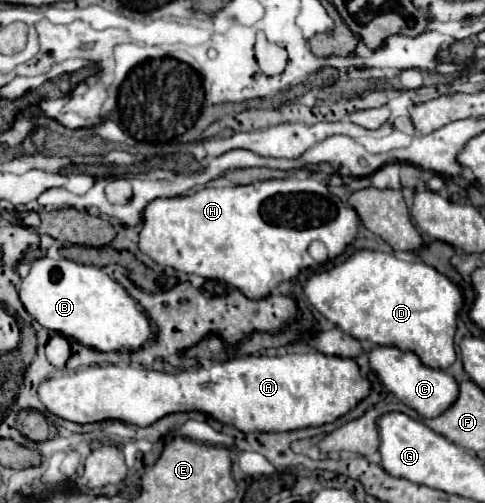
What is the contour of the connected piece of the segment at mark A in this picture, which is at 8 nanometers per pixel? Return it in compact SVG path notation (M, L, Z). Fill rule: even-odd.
M307 352L307 354L285 354L285 356L235 354L228 359L232 360L217 362L211 368L199 368L197 372L181 370L177 374L167 374L157 370L147 372L131 366L121 368L115 364L89 366L73 374L63 374L59 378L45 380L39 386L39 398L51 414L77 424L121 420L135 426L151 426L159 418L173 412L203 412L223 424L235 426L241 432L289 432L297 428L335 422L339 416L347 414L359 400L363 400L371 392L369 380L359 374L359 366L351 358ZM203 382L207 382L205 388L201 386Z

